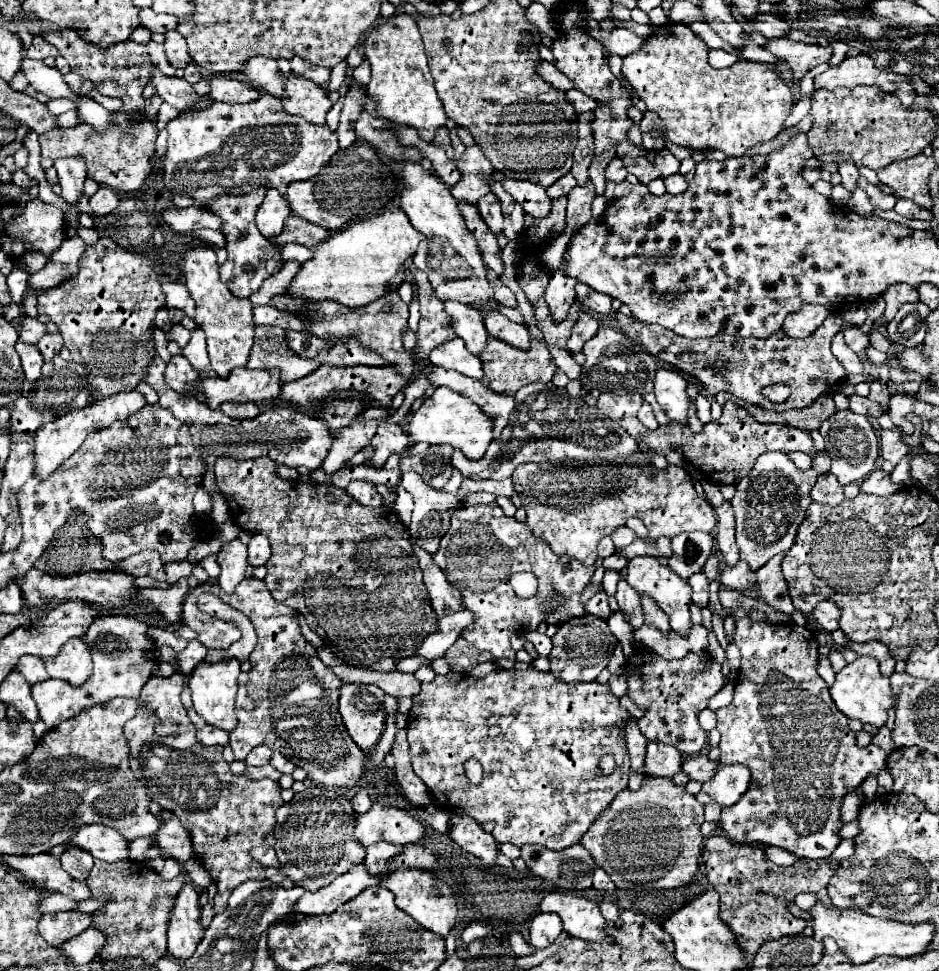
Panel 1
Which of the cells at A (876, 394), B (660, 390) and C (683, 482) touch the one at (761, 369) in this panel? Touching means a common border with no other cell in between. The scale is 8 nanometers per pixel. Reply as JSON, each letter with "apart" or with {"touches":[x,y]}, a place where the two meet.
{"A":"apart","B":{"touches":[681,371]},"C":"apart"}

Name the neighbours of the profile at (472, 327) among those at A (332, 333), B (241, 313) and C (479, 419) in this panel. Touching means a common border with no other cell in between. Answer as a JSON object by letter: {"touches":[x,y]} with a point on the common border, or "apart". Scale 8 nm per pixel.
{"A":"apart","B":"apart","C":"apart"}

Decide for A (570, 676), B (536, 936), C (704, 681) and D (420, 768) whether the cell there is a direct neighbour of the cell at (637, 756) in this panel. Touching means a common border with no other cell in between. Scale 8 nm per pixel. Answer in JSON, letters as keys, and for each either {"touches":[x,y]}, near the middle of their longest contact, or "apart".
{"A":"apart","B":"apart","C":{"touches":[641,731]},"D":{"touches":[625,742]}}

